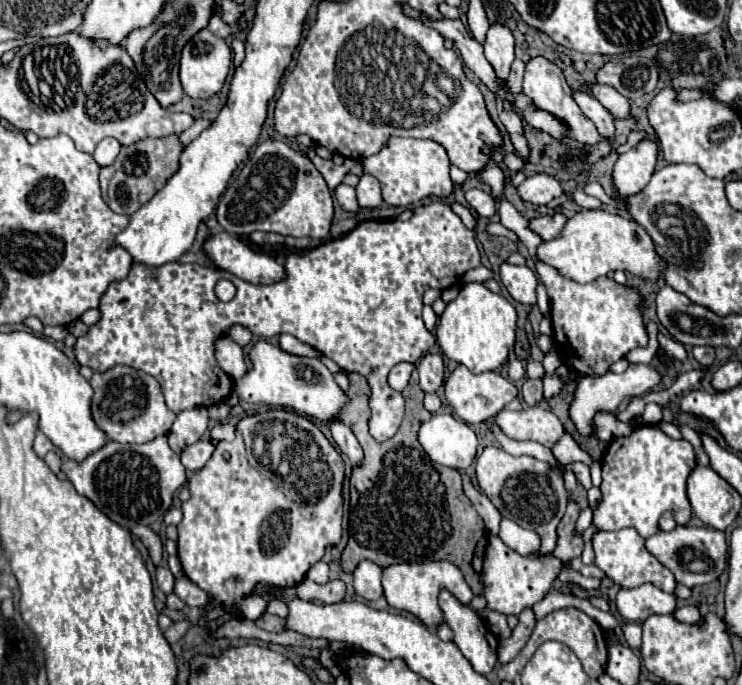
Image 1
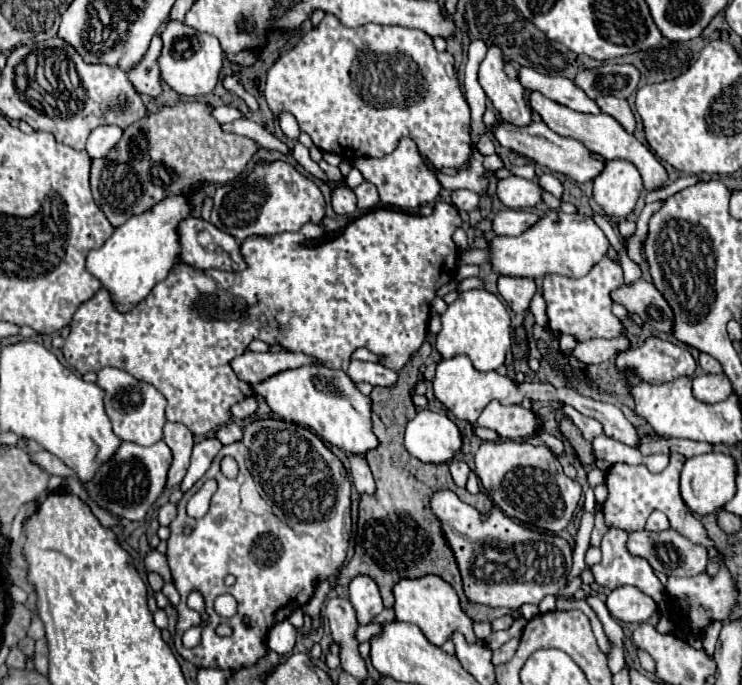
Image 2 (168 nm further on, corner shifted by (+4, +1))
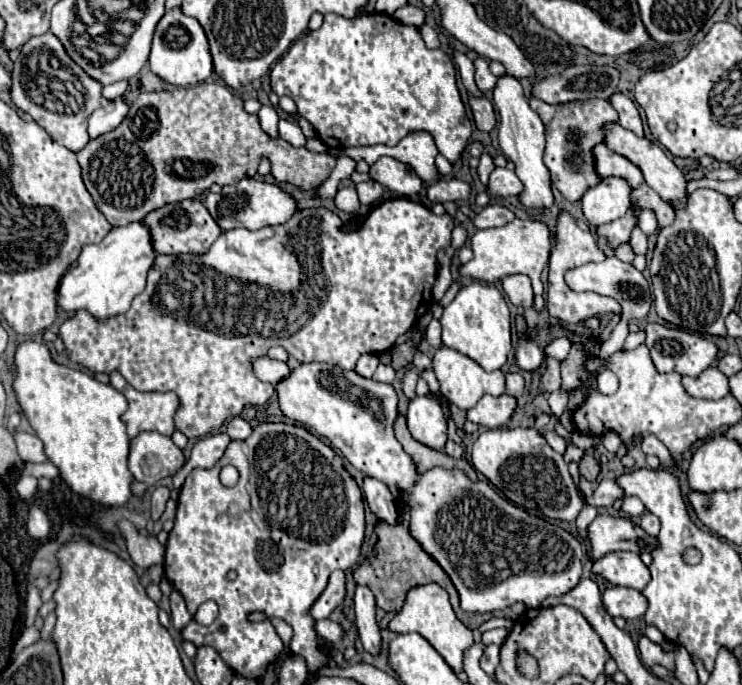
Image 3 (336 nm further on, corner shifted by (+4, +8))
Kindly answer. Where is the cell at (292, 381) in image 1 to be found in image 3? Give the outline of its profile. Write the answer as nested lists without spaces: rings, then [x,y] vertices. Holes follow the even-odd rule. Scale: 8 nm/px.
[[[303,363],[275,389],[279,395],[281,411],[289,419],[301,423],[305,429],[321,437],[327,437],[329,443],[337,447],[355,469],[359,469],[365,477],[383,481],[393,497],[407,505],[411,537],[449,575],[459,593],[463,611],[493,613],[511,607],[513,603],[539,607],[545,597],[561,597],[579,583],[583,549],[577,537],[559,525],[553,525],[541,517],[529,515],[521,507],[515,507],[507,499],[499,497],[487,481],[471,481],[465,471],[433,467],[425,473],[417,473],[413,457],[403,451],[393,433],[393,423],[399,415],[399,397],[391,383],[377,383],[357,375],[355,371],[345,371],[327,363]]]

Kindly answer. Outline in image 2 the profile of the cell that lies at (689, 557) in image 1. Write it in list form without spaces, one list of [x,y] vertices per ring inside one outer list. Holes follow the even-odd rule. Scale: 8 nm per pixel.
[[[667,528],[663,532],[631,532],[629,534],[629,544],[627,544],[629,552],[641,558],[647,558],[649,564],[653,566],[655,572],[661,572],[665,576],[681,576],[681,578],[689,578],[689,576],[697,576],[705,572],[707,566],[707,548],[693,544],[689,538],[677,534],[673,528]]]

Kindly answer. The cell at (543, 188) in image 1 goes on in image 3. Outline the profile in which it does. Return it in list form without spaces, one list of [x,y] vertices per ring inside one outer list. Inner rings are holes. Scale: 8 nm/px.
[[[495,167],[493,173],[489,175],[487,191],[493,197],[519,195],[519,191],[523,191],[523,183],[519,183],[519,177],[515,175],[515,171],[505,169],[505,167]]]

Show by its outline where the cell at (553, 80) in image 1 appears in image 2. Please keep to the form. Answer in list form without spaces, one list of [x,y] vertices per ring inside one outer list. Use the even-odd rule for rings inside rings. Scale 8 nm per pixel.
[[[533,90],[531,96],[529,96],[529,102],[531,102],[531,110],[537,112],[541,116],[541,120],[559,136],[567,136],[567,138],[573,138],[573,140],[579,140],[585,148],[589,148],[591,152],[597,152],[601,156],[605,156],[605,160],[629,160],[637,166],[641,178],[643,178],[643,184],[645,184],[645,190],[655,190],[659,188],[665,178],[667,178],[667,172],[665,168],[661,166],[661,162],[655,158],[655,154],[645,148],[633,134],[629,134],[615,118],[611,118],[609,114],[597,114],[597,116],[591,116],[591,114],[581,114],[581,112],[575,112],[567,106],[559,106],[557,102],[551,102],[549,98],[545,98],[541,92]]]

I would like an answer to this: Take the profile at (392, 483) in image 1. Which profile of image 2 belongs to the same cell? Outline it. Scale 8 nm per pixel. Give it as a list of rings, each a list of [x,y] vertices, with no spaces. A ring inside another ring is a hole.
[[[425,342],[421,346],[419,354],[415,354],[415,358],[399,372],[399,380],[395,386],[391,386],[391,388],[375,386],[369,394],[369,398],[371,398],[371,426],[373,426],[373,434],[379,440],[379,446],[369,450],[365,456],[367,456],[369,468],[373,472],[377,490],[375,490],[375,494],[359,496],[355,554],[347,562],[347,566],[343,566],[339,570],[337,584],[347,586],[355,578],[355,574],[371,574],[371,578],[375,578],[375,582],[379,584],[385,606],[391,608],[393,606],[391,586],[399,578],[419,578],[423,574],[439,574],[457,590],[457,594],[461,594],[461,606],[471,620],[493,620],[497,616],[503,616],[507,610],[475,604],[463,596],[461,574],[459,574],[453,550],[451,550],[451,546],[445,538],[445,532],[441,528],[441,520],[431,510],[431,496],[441,490],[453,490],[457,496],[461,496],[461,500],[465,504],[477,508],[481,512],[483,520],[487,520],[487,514],[489,514],[493,502],[485,494],[473,496],[467,490],[457,488],[451,480],[447,464],[437,464],[437,468],[433,468],[433,464],[423,464],[423,462],[415,460],[403,446],[405,426],[415,416],[415,406],[413,406],[411,398],[413,398],[415,384],[419,380],[417,378],[419,366],[421,366],[421,360],[427,358],[427,354],[431,354],[431,344]]]

